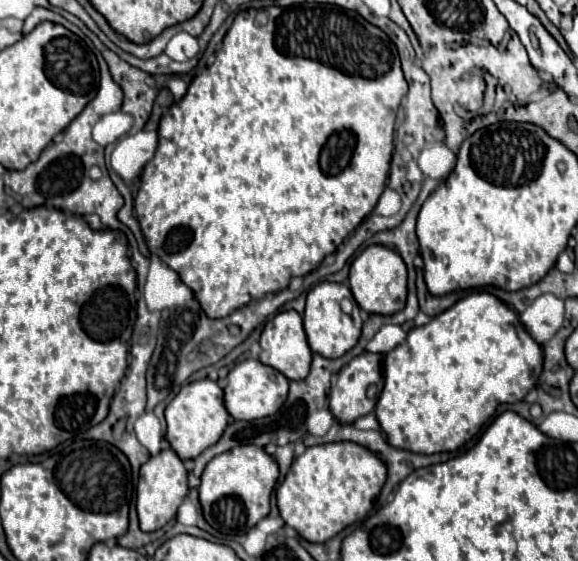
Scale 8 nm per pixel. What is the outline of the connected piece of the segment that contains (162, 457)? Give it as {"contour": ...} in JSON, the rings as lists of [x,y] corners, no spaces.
{"contour":[[[172,449],[160,451],[156,457],[150,457],[140,467],[140,481],[136,489],[136,509],[138,509],[138,521],[140,529],[146,533],[162,529],[170,519],[174,519],[178,505],[184,501],[188,493],[188,473],[184,469],[184,463],[178,459],[178,455]]]}

